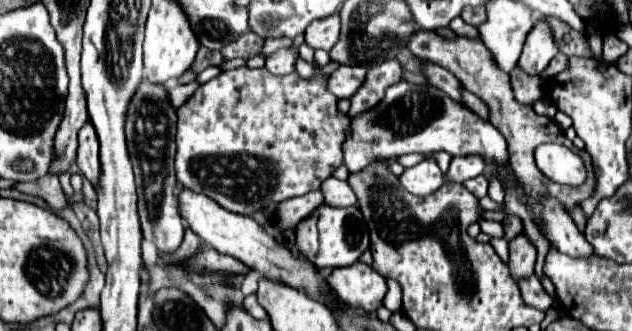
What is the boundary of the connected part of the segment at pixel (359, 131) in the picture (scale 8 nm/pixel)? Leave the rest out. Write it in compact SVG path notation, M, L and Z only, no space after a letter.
M407 80L393 84L383 102L375 108L359 114L351 120L351 134L343 144L345 166L349 172L359 172L375 158L391 158L401 154L433 154L433 152L449 152L451 156L467 156L467 154L481 154L491 172L501 180L513 180L515 174L509 168L509 154L505 146L503 134L493 128L489 120L479 118L473 110L457 100L445 96L439 88L433 86L417 86Z

